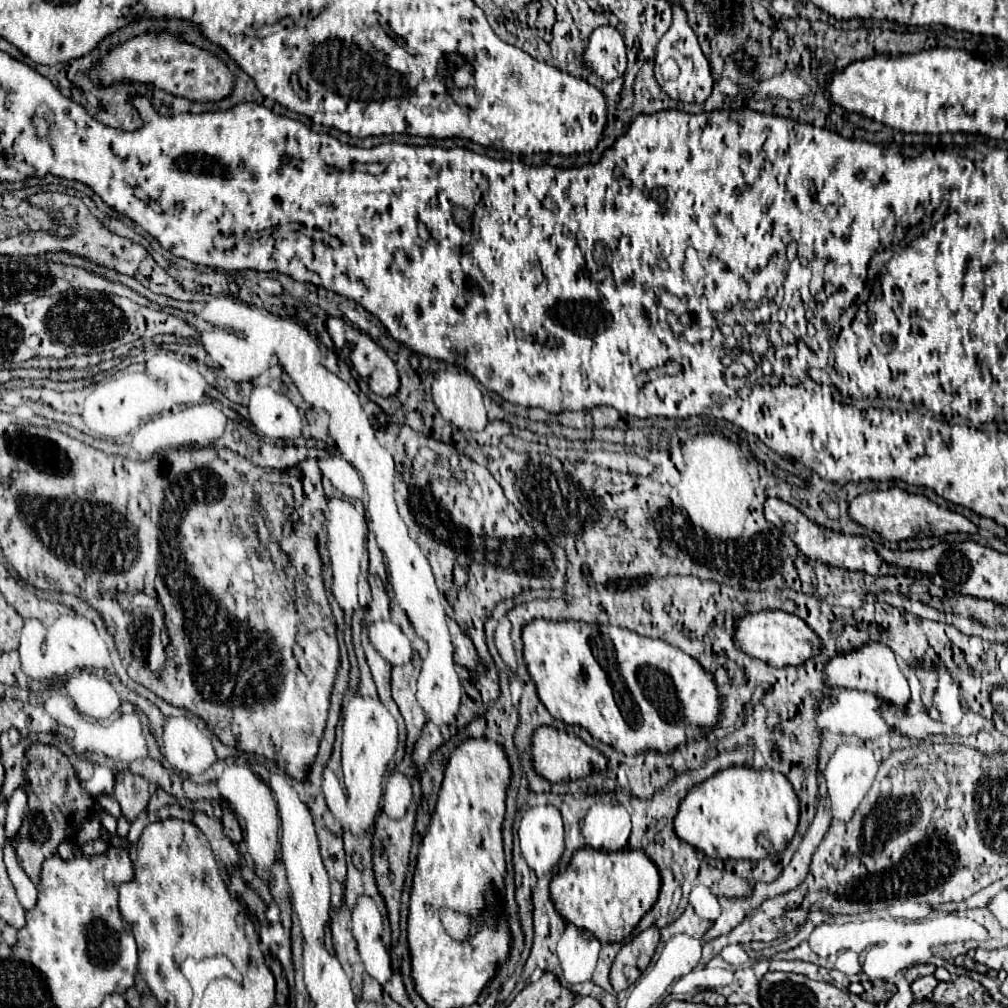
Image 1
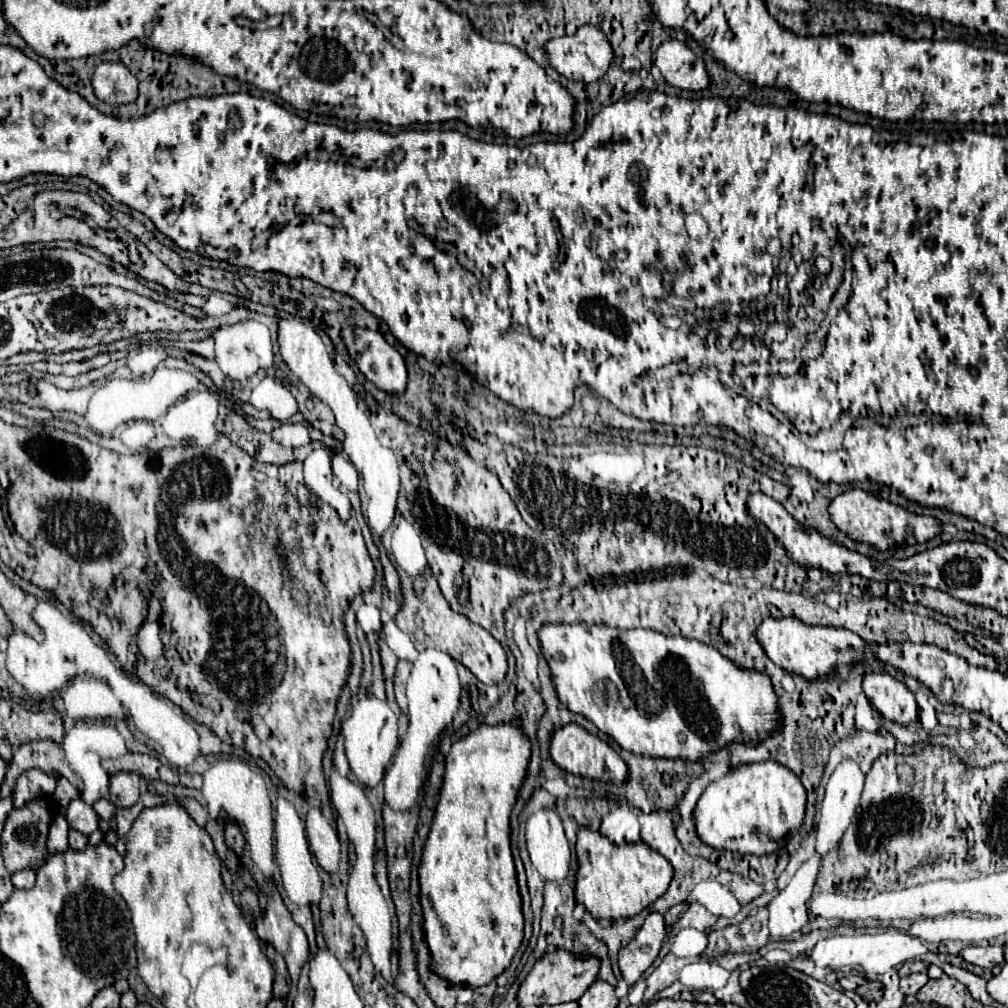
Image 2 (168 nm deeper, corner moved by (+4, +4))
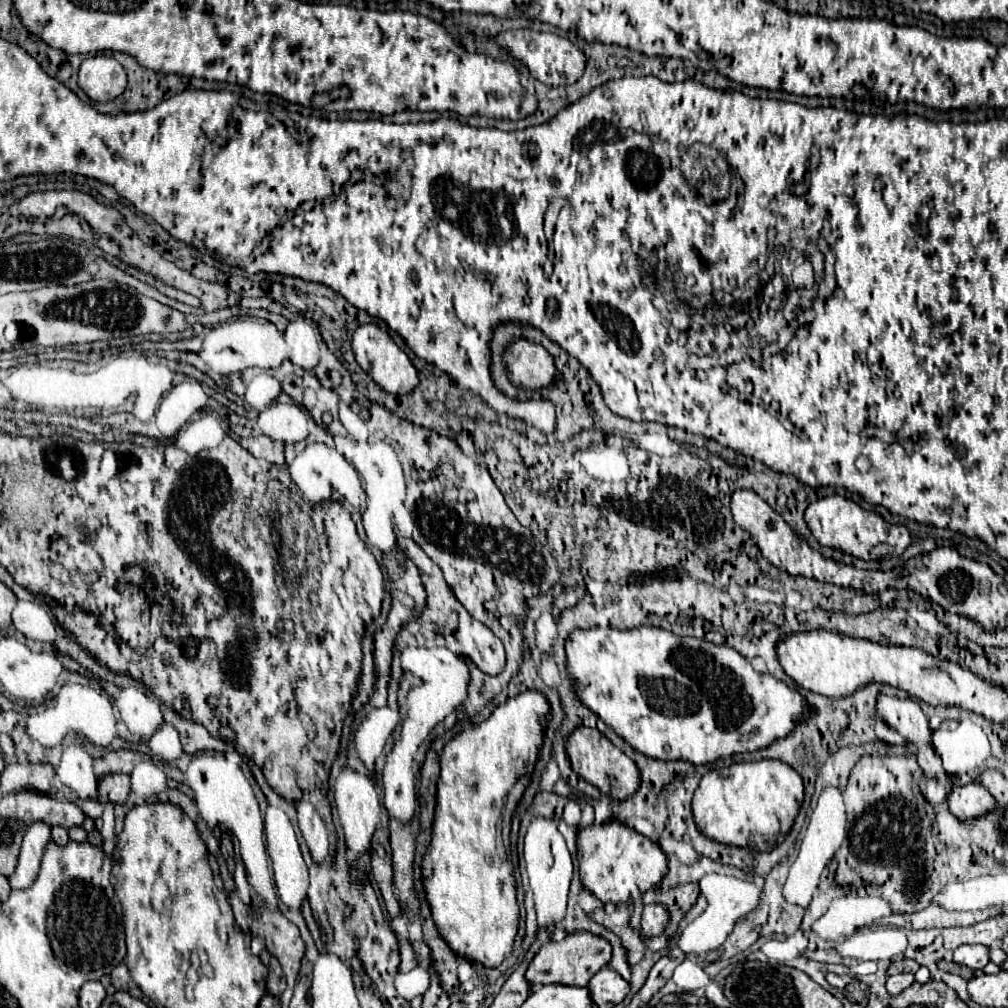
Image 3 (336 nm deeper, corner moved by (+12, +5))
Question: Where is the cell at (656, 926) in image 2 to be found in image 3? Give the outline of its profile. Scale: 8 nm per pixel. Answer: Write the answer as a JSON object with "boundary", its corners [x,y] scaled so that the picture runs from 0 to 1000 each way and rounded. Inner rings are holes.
{"boundary":[[[640,897],[636,909],[636,931],[650,931],[662,919],[662,903],[656,897]]]}

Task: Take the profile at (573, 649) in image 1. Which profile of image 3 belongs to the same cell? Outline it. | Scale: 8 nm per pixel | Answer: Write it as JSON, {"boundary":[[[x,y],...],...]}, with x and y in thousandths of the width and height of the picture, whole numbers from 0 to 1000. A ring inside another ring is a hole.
{"boundary":[[[572,623],[563,631],[559,641],[566,683],[576,698],[626,738],[628,744],[644,752],[703,758],[717,750],[761,742],[767,734],[779,732],[789,722],[789,714],[797,710],[797,702],[801,702],[791,685],[765,669],[749,667],[745,657],[731,645],[693,633],[670,631],[658,623]]]}

